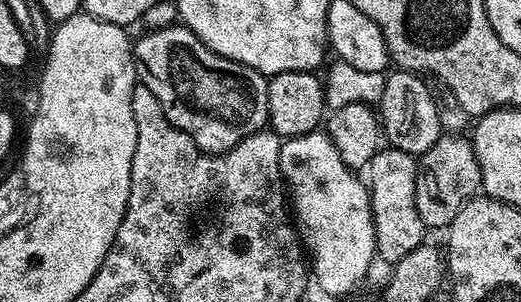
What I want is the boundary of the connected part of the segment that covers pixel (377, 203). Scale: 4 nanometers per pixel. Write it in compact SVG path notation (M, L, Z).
M381 148L366 167L366 185L372 196L372 219L376 233L376 254L388 264L395 264L426 242L426 227L418 216L418 162L401 150Z

